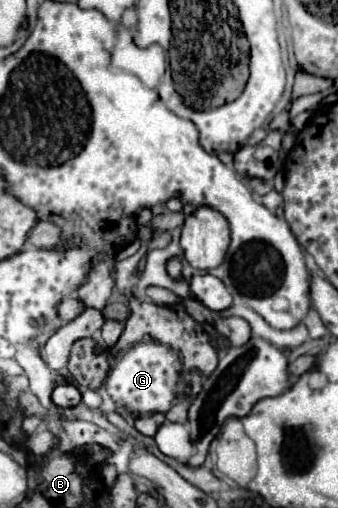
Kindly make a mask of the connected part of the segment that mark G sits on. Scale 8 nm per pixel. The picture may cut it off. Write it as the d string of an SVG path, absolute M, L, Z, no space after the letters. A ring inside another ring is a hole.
M143 341L111 359L111 371L105 379L105 389L115 403L123 403L125 415L167 413L175 401L175 387L181 383L181 361L175 351L155 341ZM127 407L131 411L127 411Z

